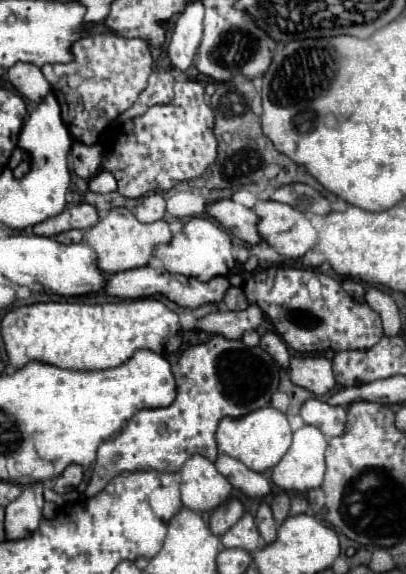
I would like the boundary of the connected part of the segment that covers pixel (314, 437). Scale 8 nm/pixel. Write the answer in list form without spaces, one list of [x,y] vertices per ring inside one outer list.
[[[300,410],[298,414],[286,414],[286,420],[292,430],[292,442],[282,460],[274,468],[269,468],[272,470],[272,482],[286,492],[308,492],[312,488],[318,488],[324,480],[324,450],[328,438],[316,426],[308,426],[300,416]]]

